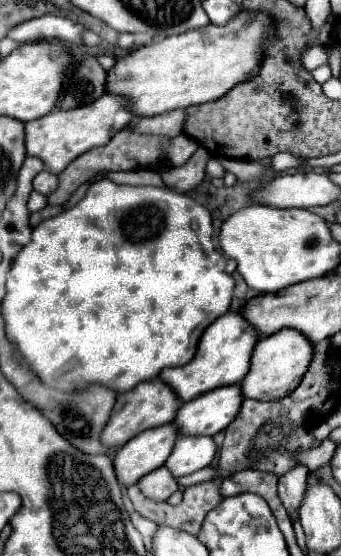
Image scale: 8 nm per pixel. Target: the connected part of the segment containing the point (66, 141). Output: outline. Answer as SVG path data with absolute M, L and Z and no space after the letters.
M105 94L101 100L95 100L93 104L85 108L71 108L71 110L53 110L39 120L25 124L25 152L27 156L37 156L43 160L45 168L53 174L59 174L67 168L69 162L73 162L79 154L103 146L111 140L113 132L125 128L131 124L135 116L125 108L125 100L119 96Z

